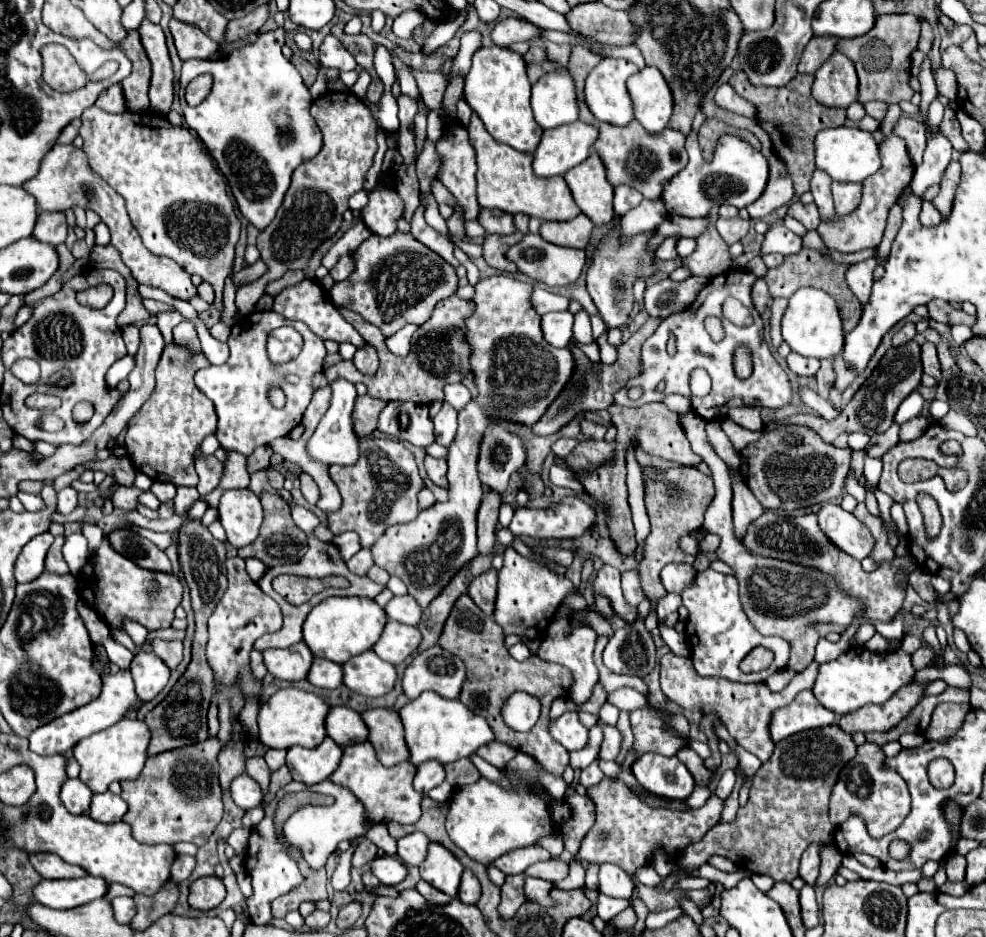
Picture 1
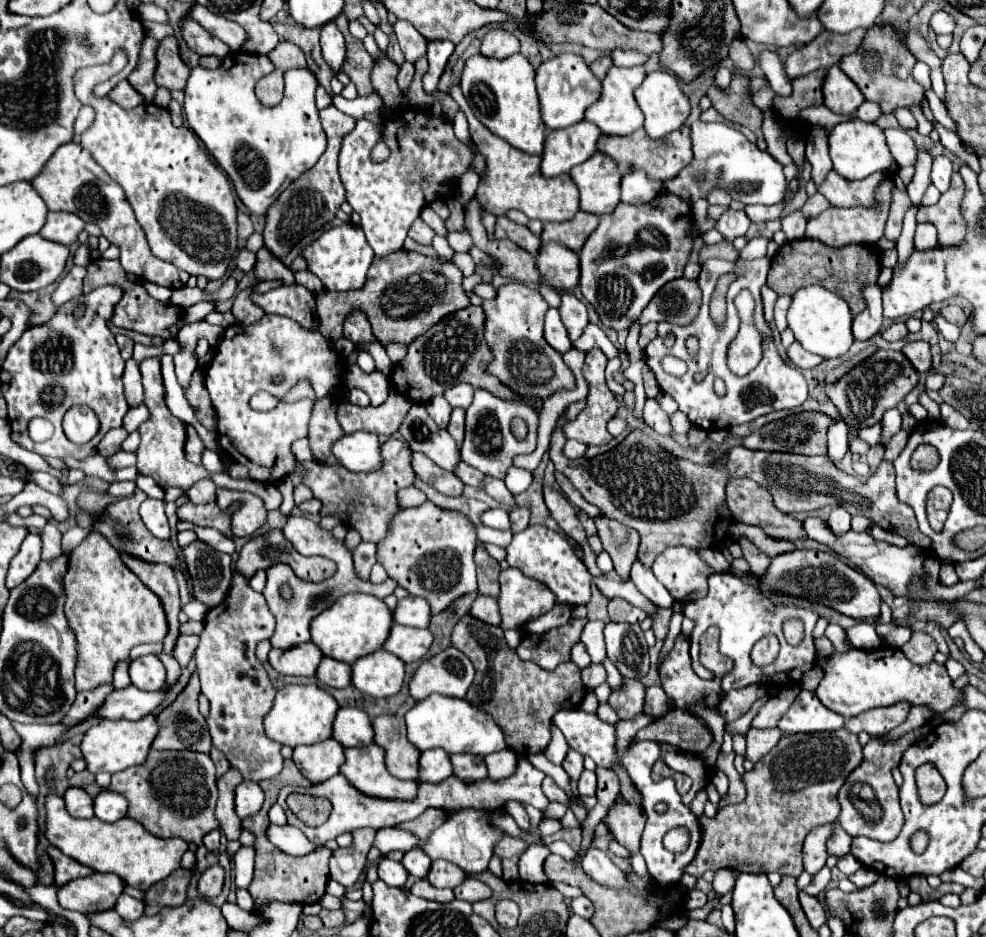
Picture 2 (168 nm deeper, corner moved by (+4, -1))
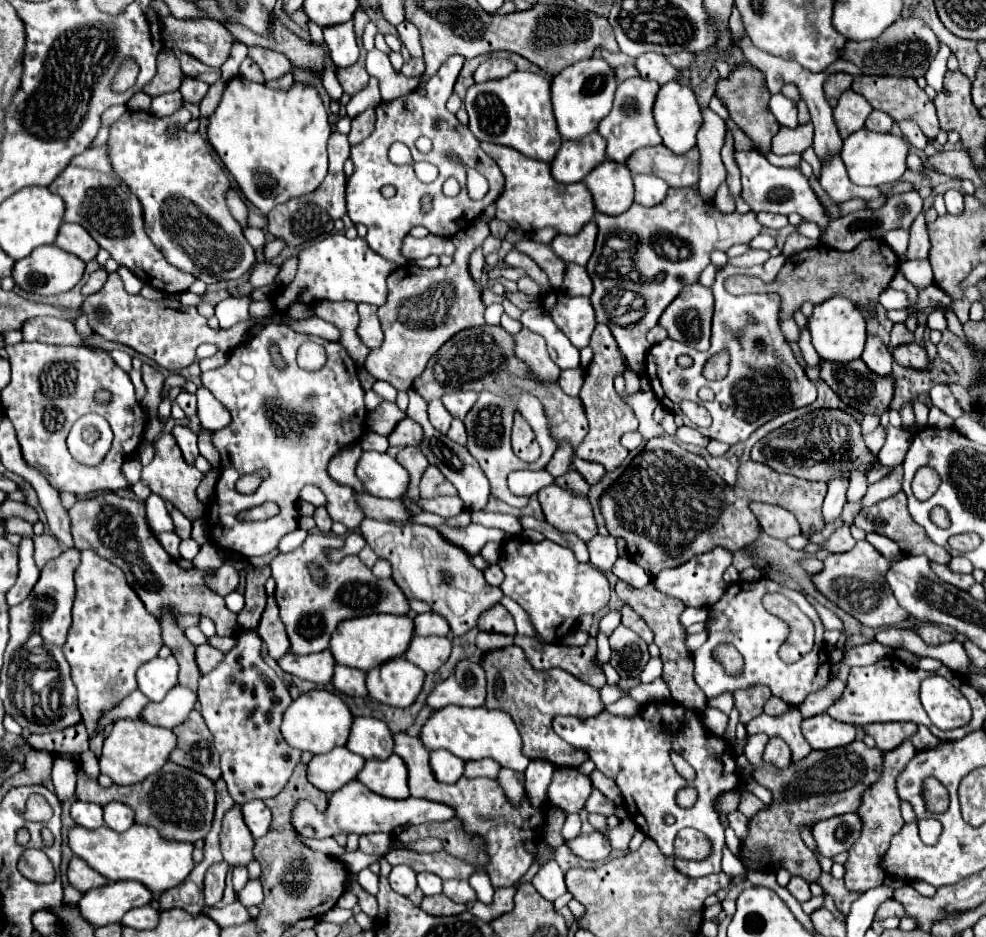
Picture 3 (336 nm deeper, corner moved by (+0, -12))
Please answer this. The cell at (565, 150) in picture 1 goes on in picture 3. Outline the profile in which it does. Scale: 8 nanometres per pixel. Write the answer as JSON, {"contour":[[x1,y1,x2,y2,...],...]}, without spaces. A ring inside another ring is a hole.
{"contour":[[592,131,580,141,564,141,552,165,552,177,558,183,578,183,596,165,606,159,606,139]]}

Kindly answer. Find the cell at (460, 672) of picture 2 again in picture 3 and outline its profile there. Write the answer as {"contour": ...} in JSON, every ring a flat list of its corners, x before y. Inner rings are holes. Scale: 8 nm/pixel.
{"contour":[[460,661,454,673,438,683,434,691,428,695,428,705,438,711,446,705,460,707,482,707,486,699,486,675,480,663,476,661]]}

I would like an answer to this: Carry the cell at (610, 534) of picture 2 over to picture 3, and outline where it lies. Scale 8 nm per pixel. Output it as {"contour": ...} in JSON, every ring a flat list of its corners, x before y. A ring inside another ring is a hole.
{"contour":[[618,580,616,583,616,593,618,597,628,603,644,621,646,625,654,631,654,643,660,649,660,659,662,659,662,679,666,681,672,701,696,709,696,711,704,711,706,709,706,695,704,691,700,691,700,687,694,681,694,661,692,661,692,653,686,647,686,627,680,623,680,613,686,609,686,605,680,599,672,599,670,595,664,595,662,591,658,591,653,583,644,587,644,591,637,591,634,587,630,587,628,583]]}

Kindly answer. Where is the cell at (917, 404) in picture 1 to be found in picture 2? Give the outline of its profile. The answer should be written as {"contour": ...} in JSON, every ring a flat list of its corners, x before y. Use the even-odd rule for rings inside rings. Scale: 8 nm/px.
{"contour":[[890,408,888,412,884,412,880,444,886,444,896,432,900,432,900,428,902,428,902,414,898,412,898,408]]}

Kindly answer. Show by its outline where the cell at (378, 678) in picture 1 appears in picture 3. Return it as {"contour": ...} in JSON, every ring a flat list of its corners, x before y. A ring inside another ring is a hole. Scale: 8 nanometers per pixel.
{"contour":[[396,657,380,667,374,667,366,673,366,687,372,699,392,705,392,707,408,707,418,697,424,685,426,673,408,663,404,657]]}

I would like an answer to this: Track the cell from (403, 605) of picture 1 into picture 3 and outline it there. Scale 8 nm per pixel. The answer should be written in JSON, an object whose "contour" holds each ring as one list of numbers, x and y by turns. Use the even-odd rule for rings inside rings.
{"contour":[[434,611,418,615,414,623,416,623,416,635,448,635,450,633,448,621]]}

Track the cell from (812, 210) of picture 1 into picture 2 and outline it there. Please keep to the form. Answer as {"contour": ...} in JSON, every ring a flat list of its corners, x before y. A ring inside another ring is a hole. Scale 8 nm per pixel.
{"contour":[[816,192,814,196,810,196,808,200,806,200,806,204,802,206,802,214,806,216,806,218,812,218,812,216,818,216,820,212,824,212,826,208,830,208,830,202,820,194,820,192]]}

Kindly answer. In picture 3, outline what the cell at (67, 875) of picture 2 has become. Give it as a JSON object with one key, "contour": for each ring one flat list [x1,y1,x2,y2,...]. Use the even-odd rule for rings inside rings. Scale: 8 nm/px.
{"contour":[[72,857,72,861,70,861,68,879,70,879,70,885,74,885,82,893,86,893,94,887,102,887,102,885,110,883,110,879,106,879,104,875,94,871,84,859,78,859,78,857]]}

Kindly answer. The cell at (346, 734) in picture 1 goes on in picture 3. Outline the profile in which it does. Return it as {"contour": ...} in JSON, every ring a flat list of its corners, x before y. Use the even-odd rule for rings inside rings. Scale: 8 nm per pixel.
{"contour":[[356,717,346,747,364,759,388,759,392,755,394,735,380,719]]}

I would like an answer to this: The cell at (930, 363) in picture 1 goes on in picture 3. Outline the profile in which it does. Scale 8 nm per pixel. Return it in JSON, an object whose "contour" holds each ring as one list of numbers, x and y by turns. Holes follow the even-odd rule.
{"contour":[[906,343,906,345,898,345,892,349,892,357,894,361,898,361,900,365,906,367,914,367,914,369,924,369,928,365,928,357,924,347,920,347,918,343]]}

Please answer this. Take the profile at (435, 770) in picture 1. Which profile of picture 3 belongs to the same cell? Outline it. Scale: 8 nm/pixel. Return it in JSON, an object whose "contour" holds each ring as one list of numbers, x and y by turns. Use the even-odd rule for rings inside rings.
{"contour":[[432,751,430,767,440,783,456,783,464,775,464,761,450,751]]}

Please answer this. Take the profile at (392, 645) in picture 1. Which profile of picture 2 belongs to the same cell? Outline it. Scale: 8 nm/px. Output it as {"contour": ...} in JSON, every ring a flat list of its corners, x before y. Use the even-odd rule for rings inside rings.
{"contour":[[394,624,388,634,388,640,382,644,382,650,398,656,408,664,420,660,428,652,430,644,432,644,432,634,428,630]]}

